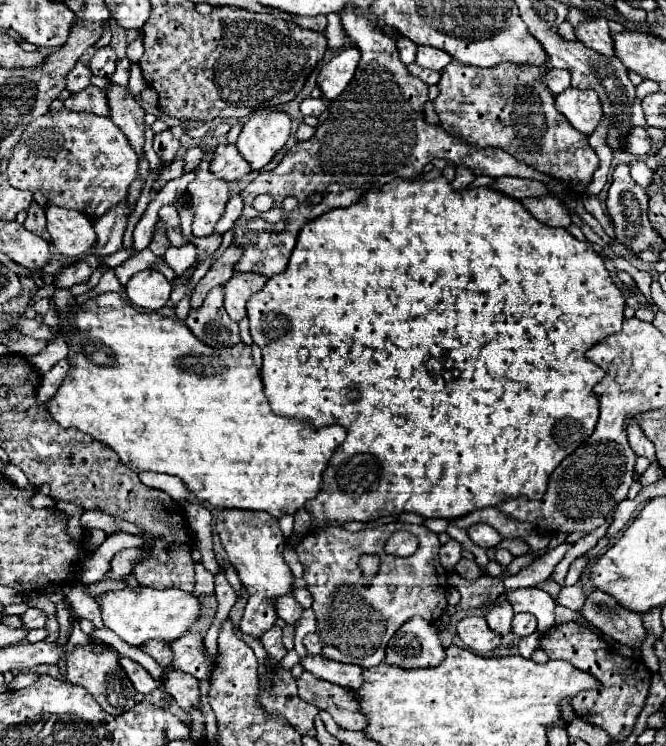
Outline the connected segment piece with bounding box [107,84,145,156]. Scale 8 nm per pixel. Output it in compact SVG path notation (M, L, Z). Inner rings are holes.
M113 84L107 90L107 98L109 98L109 108L111 108L109 118L125 132L125 136L129 138L137 156L145 156L145 152L143 152L143 146L145 146L145 122L143 122L145 110L129 94L129 90L125 86Z

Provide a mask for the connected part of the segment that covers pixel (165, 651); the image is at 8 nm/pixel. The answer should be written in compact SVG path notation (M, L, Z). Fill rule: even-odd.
M147 642L145 652L151 654L161 666L169 666L171 654L169 654L169 642Z

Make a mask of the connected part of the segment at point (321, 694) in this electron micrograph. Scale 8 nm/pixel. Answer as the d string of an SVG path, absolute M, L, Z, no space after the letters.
M309 672L301 674L297 686L299 686L299 696L305 702L315 704L321 710L327 710L341 728L365 730L367 716L361 710L361 704L353 690L319 680Z

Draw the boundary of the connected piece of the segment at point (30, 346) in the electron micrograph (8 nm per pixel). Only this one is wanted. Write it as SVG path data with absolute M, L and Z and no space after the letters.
M7 336L7 340L5 340L3 344L7 344L9 352L19 352L19 354L25 354L25 356L35 356L35 354L39 354L39 352L47 346L45 342L33 340L33 338L29 338L29 336L23 336L23 338L19 338L17 342L11 342L9 336Z

